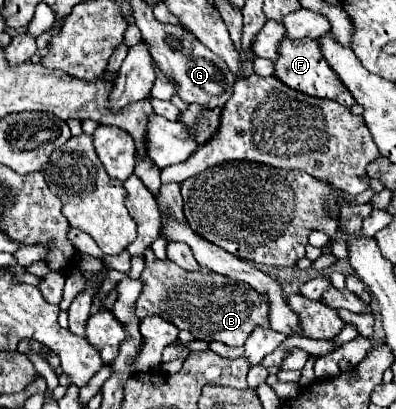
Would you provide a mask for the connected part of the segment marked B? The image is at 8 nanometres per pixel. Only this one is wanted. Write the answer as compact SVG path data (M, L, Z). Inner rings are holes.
M146 249L146 267L140 275L144 281L142 297L136 301L136 315L140 319L148 315L160 315L166 321L172 321L178 329L190 331L196 339L202 341L220 341L228 347L242 347L254 327L270 327L268 325L268 307L270 303L262 293L254 287L234 281L230 277L222 277L216 273L208 273L202 277L202 269L194 273L186 273L180 279L180 269L176 271L174 263L168 259L158 259L152 249Z

